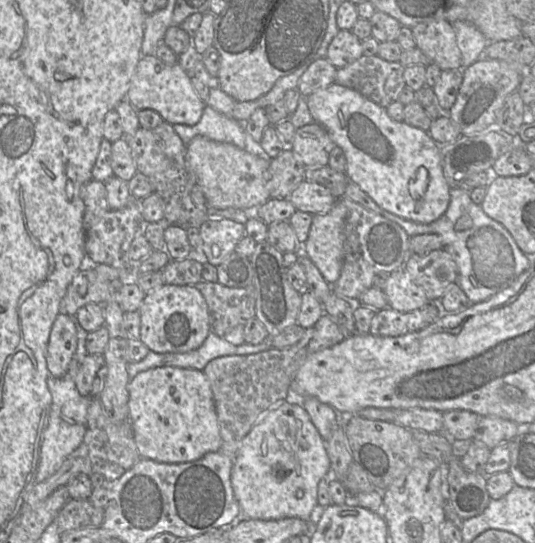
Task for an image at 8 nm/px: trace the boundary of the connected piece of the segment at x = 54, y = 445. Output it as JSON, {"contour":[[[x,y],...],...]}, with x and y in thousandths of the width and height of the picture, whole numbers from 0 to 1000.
{"contour":[[[142,580],[135,591],[144,608],[144,643],[129,670],[127,683],[116,694],[101,694],[93,689],[88,696],[88,711],[95,724],[95,751],[92,755],[90,785],[80,799],[75,823],[75,845],[67,866],[67,890],[79,888],[103,871],[116,856],[121,843],[136,832],[153,814],[163,785],[163,755],[170,733],[155,731],[144,718],[140,694],[146,681],[164,654],[159,628],[164,611],[157,608]]]}

